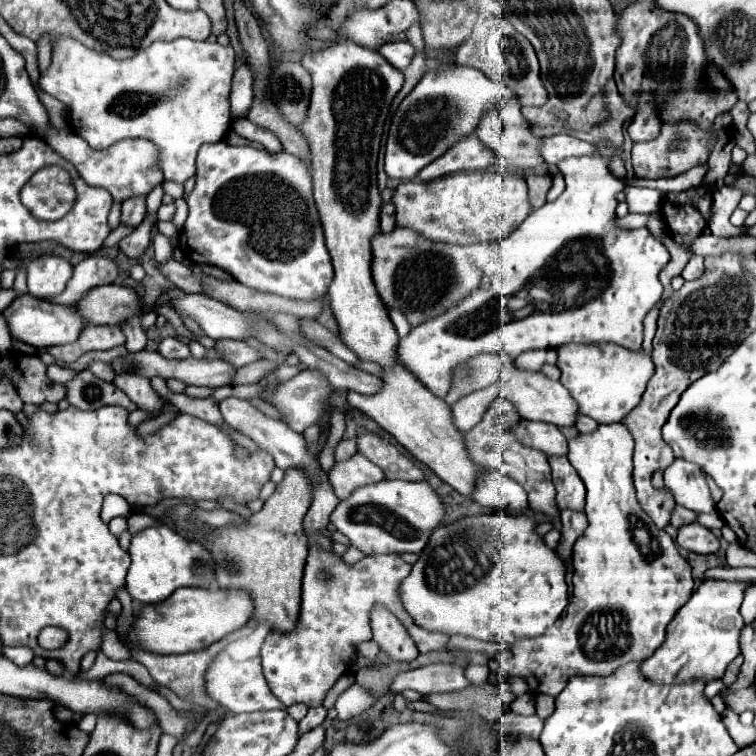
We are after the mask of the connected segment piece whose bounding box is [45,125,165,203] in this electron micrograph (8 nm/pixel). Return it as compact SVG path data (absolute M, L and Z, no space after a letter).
M49 125L47 133L45 133L45 141L61 157L71 161L89 185L101 185L119 203L123 203L125 199L137 197L137 195L147 197L157 185L161 185L165 181L163 171L159 167L159 147L147 139L123 139L123 141L117 141L115 145L111 145L109 149L95 151L79 135L71 133L67 129L55 129L53 125Z

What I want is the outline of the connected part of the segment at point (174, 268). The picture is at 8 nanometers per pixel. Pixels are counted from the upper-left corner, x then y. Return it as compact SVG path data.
M171 259L169 263L165 265L159 265L161 273L179 289L183 289L185 293L205 293L205 287L203 287L203 281L201 277L197 277L189 267L181 265L179 261Z

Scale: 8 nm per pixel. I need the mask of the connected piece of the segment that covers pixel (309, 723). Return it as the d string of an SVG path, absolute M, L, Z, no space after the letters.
M323 705L309 709L309 713L299 721L299 735L307 733L307 731L311 731L311 729L315 729L315 727L319 727L325 717L327 717L327 709L325 709Z

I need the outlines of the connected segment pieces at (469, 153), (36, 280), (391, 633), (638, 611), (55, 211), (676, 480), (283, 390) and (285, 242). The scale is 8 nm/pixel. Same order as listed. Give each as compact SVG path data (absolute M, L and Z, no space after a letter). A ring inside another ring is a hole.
M471 135L459 141L459 145L453 145L443 157L427 165L417 175L417 179L431 181L431 179L437 179L449 173L459 173L459 171L483 171L491 167L493 161L495 161L495 153L491 153L489 149L483 149L483 145L479 145L479 139Z
M41 255L27 259L27 287L29 295L39 299L57 297L63 293L73 275L73 267L55 255Z
M383 605L373 607L371 627L373 627L373 639L379 643L381 651L385 651L391 657L391 661L413 661L419 655L407 629Z
M621 423L599 425L597 433L579 435L569 441L567 457L587 487L585 515L589 519L589 527L573 547L573 597L563 617L559 617L555 625L549 625L547 633L517 641L517 677L527 683L531 693L557 697L567 685L567 679L573 675L607 675L627 661L649 659L665 641L669 621L691 597L691 565L685 557L681 557L675 541L663 529L655 527L635 497L631 453L633 441ZM631 531L647 531L649 545L637 545Z
M57 165L39 169L21 191L21 201L27 203L29 211L47 221L65 217L77 199L77 191L71 183L71 175Z
M675 459L665 469L665 485L667 489L671 489L675 503L697 513L715 511L715 503L709 495L709 487L701 477L701 469L695 463Z
M301 371L287 383L279 385L267 395L267 401L279 409L285 423L291 425L297 433L303 433L305 427L321 421L327 411L331 397L331 387L319 371Z
M223 141L207 143L197 155L197 179L187 205L189 217L179 235L179 247L189 261L213 263L247 287L295 301L315 301L327 293L327 285L333 281L333 265L321 239L323 231L313 201L311 173L299 157L287 151L269 153L255 147L231 147ZM243 225L247 233L239 233Z

